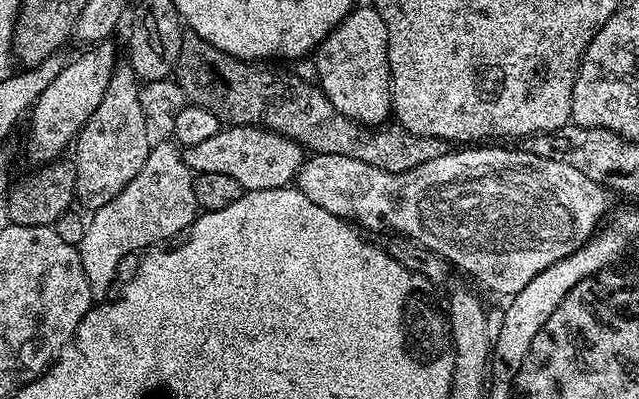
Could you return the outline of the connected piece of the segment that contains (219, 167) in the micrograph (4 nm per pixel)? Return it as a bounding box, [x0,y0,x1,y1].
[182,126,304,191]

